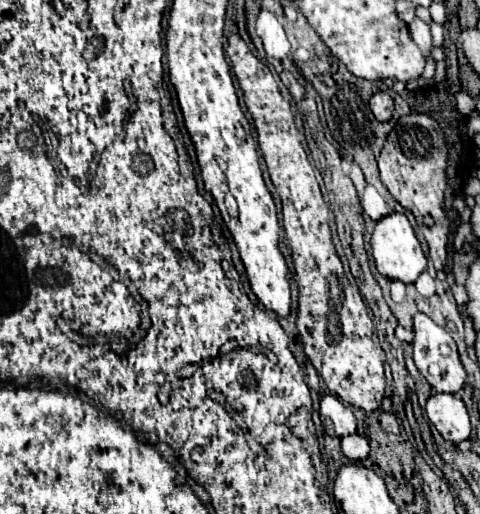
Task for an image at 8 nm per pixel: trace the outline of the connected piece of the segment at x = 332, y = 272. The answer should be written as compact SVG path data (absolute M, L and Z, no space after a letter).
M238 34L228 38L226 54L232 60L234 74L244 92L246 108L258 132L258 144L270 172L272 184L282 200L282 222L292 246L292 262L298 286L296 326L304 354L314 364L318 376L344 402L366 412L378 410L384 396L384 362L373 342L374 324L368 318L364 302L354 298L354 290L344 276L342 262L336 256L330 236L331 213L324 204L314 170L300 144L298 128L290 104L282 98L272 72L262 64Z

